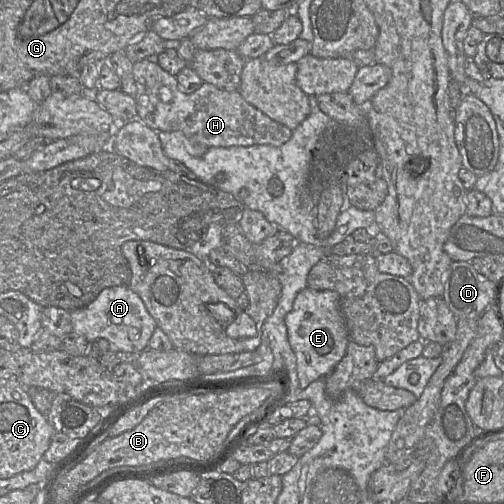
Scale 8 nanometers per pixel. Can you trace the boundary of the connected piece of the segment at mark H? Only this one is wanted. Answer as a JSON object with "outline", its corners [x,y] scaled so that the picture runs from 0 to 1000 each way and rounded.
{"outline":[[[286,117],[264,127],[262,149],[270,163],[268,198],[272,206],[272,234],[304,258],[357,260],[381,288],[411,296],[423,292],[540,288],[558,290],[579,272],[581,258],[546,242],[522,222],[494,206],[478,190],[474,179],[448,181],[429,171],[403,163],[393,179],[381,187],[359,181],[349,151],[321,137],[312,123]]]}

